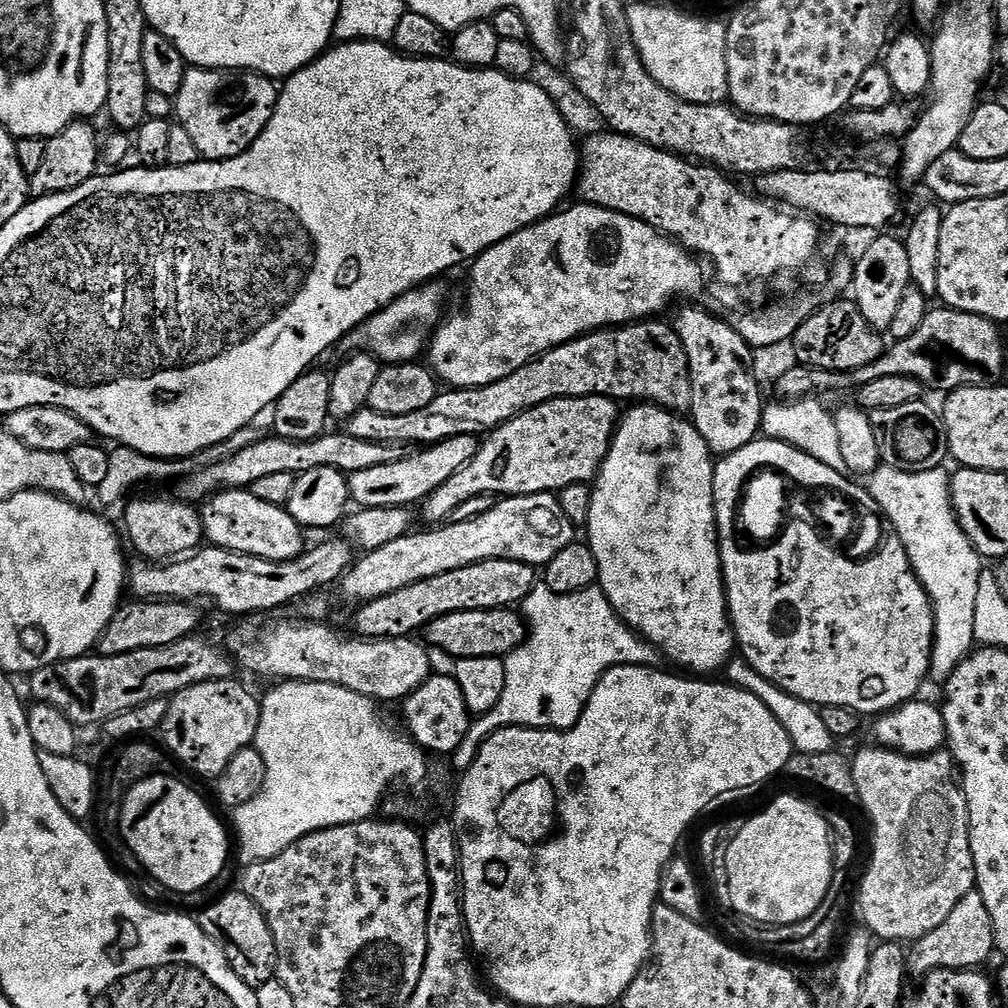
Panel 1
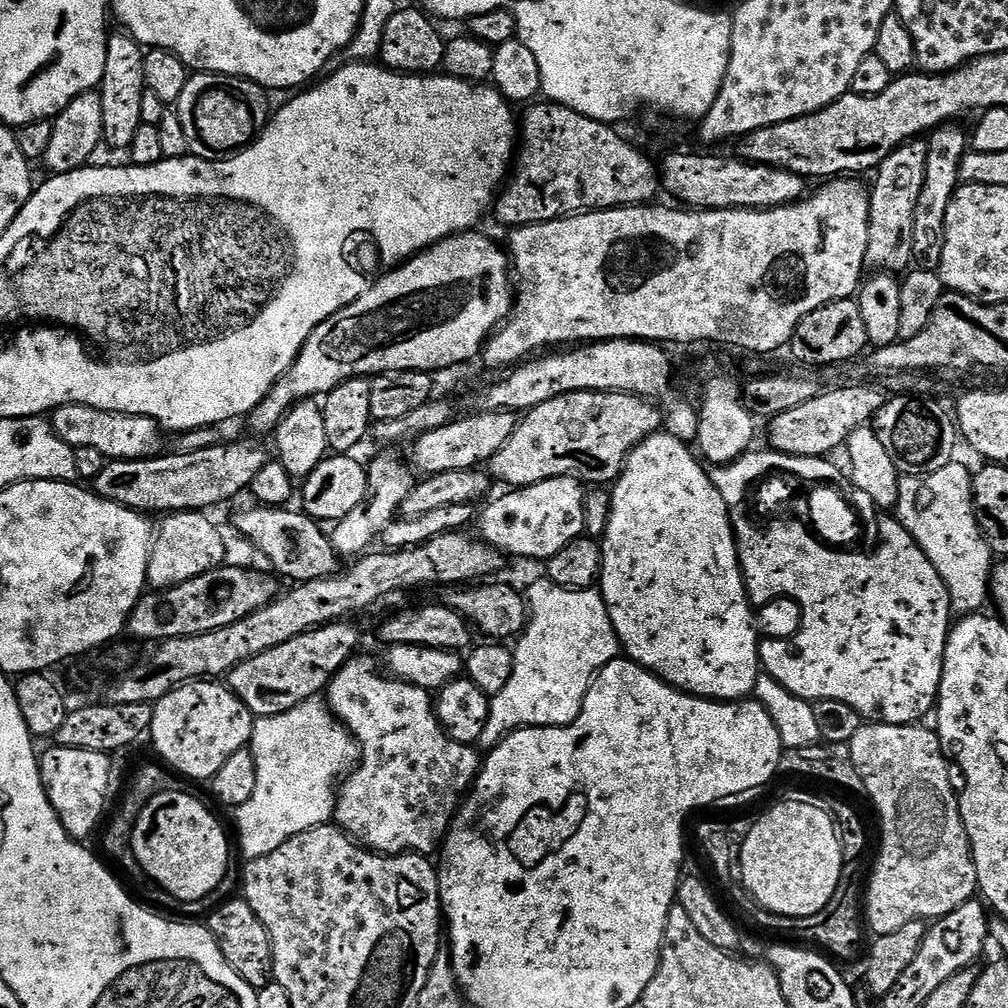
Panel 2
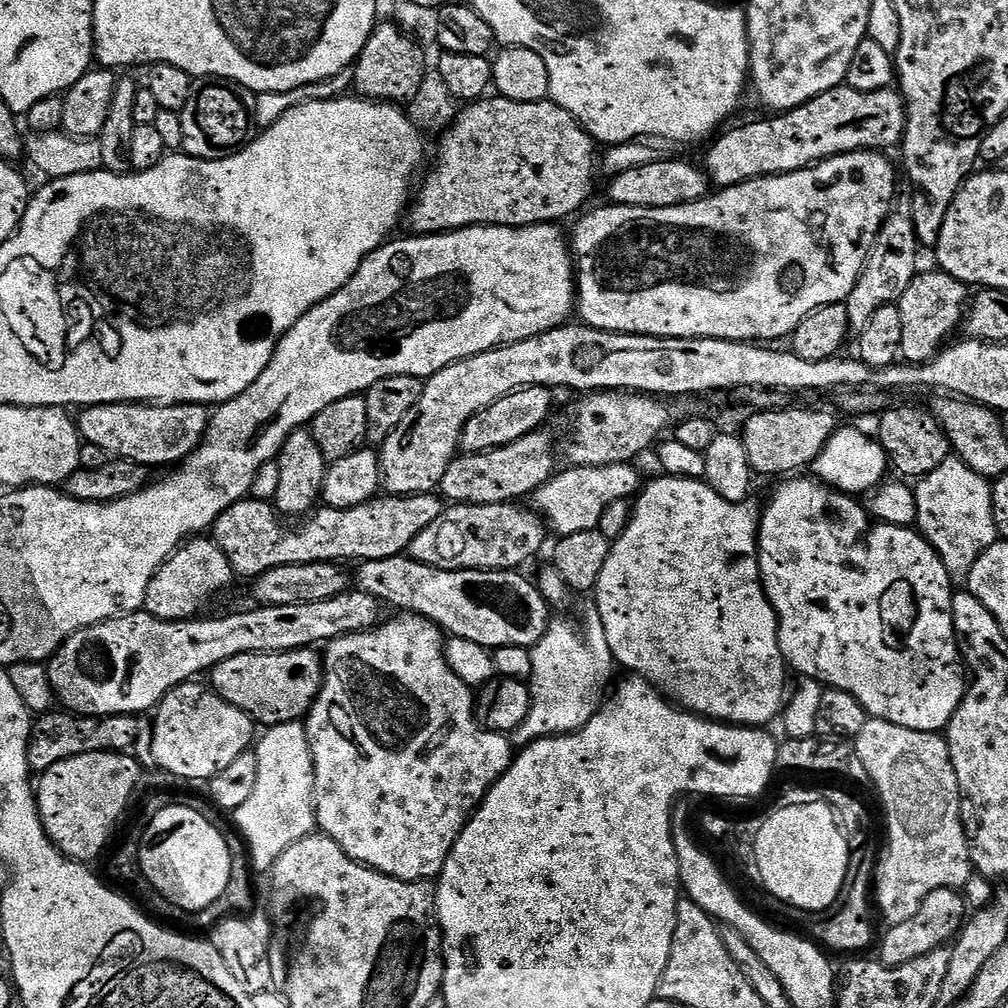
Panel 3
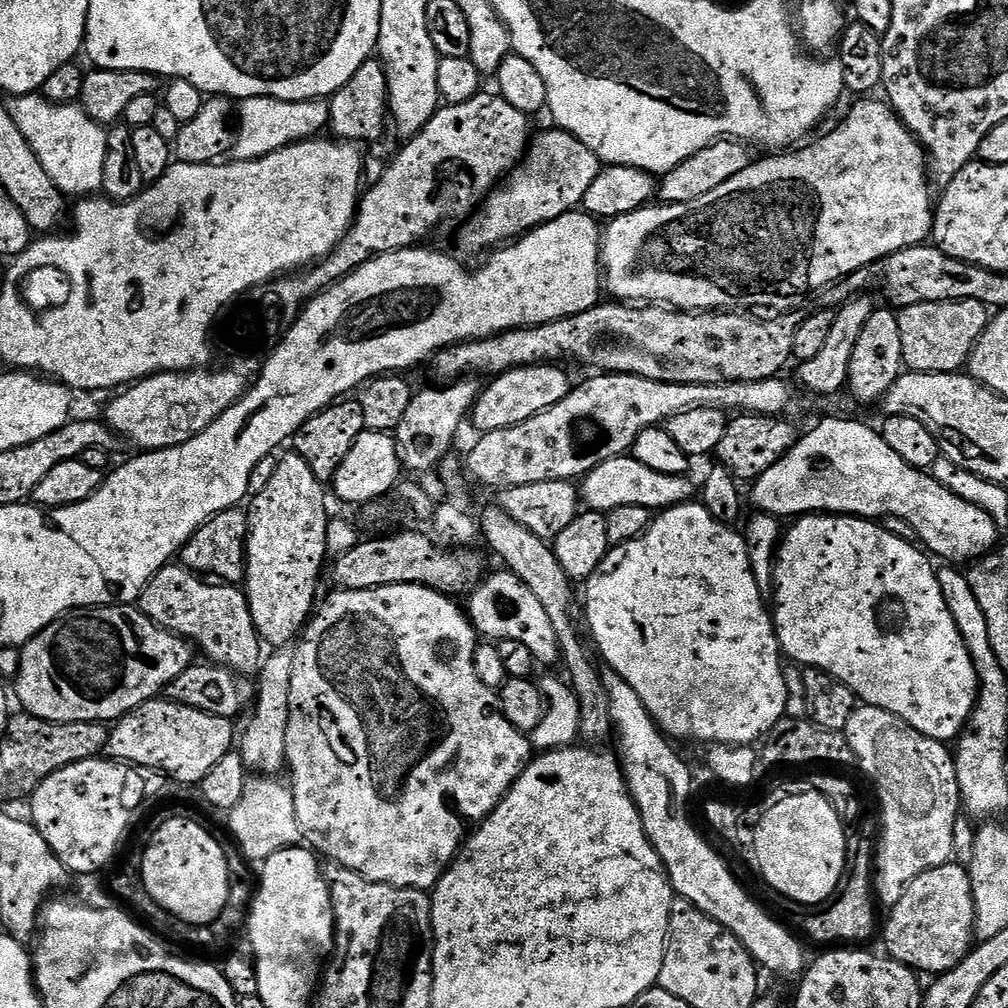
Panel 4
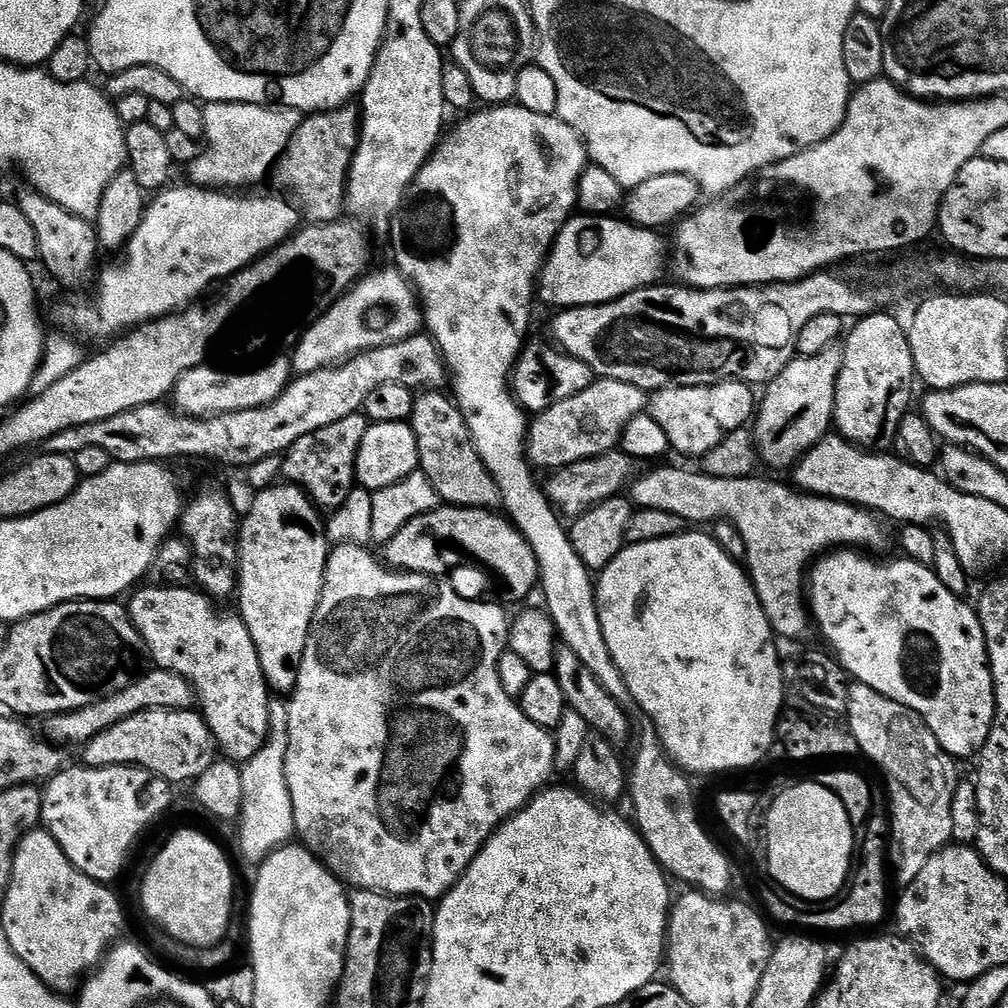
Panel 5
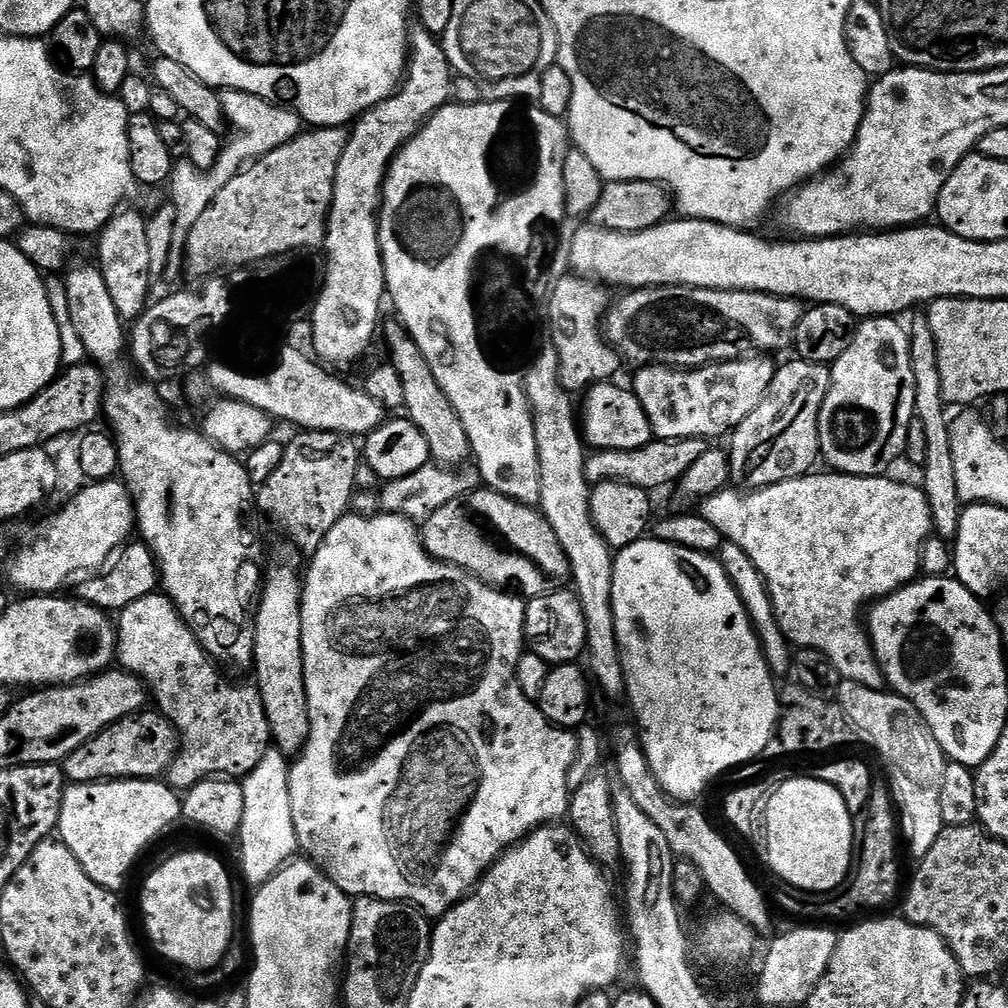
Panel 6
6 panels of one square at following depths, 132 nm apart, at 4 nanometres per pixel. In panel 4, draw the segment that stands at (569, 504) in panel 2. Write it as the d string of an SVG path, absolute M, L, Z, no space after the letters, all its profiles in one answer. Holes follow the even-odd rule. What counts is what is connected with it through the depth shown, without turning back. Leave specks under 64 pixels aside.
M631 454L615 456L599 464L582 480L582 500L593 512L609 513L618 506L642 506L653 510L676 508L693 499L692 484L687 475L659 473L644 466Z

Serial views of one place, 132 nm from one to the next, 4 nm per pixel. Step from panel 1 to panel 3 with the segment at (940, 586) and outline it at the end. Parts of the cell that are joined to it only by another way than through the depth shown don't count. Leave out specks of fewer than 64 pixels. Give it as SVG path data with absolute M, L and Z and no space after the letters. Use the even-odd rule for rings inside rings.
M952 454L946 462L942 462L942 466L938 466L938 470L919 477L914 491L918 502L918 518L915 527L940 555L949 576L967 577L974 562L978 562L981 554L998 540L992 505L992 484L989 477L978 474L970 466L966 466L966 462L962 462L959 456Z

